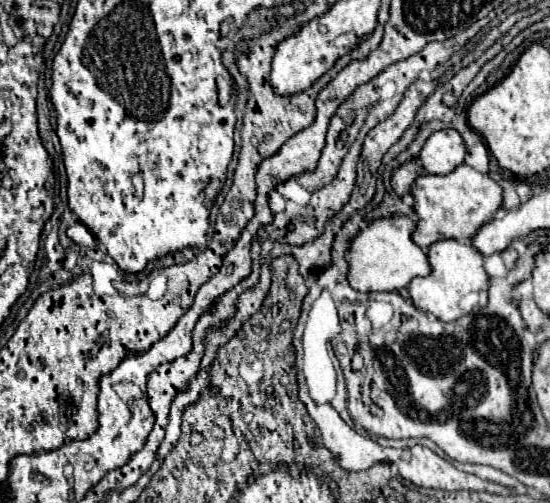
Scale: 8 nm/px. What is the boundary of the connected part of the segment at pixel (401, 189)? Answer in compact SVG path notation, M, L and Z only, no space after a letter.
M409 160L405 164L399 164L391 174L391 188L399 196L405 196L405 194L409 194L409 186L413 184L413 180L421 174L425 174L425 170L417 160Z

